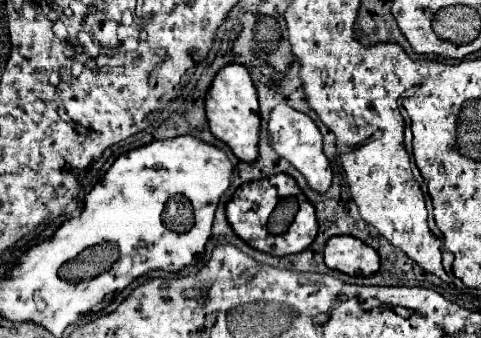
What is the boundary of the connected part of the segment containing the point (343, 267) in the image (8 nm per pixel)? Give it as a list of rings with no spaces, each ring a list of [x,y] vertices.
[[[332,236],[324,248],[324,262],[328,268],[350,276],[370,276],[380,268],[378,254],[354,236]]]

